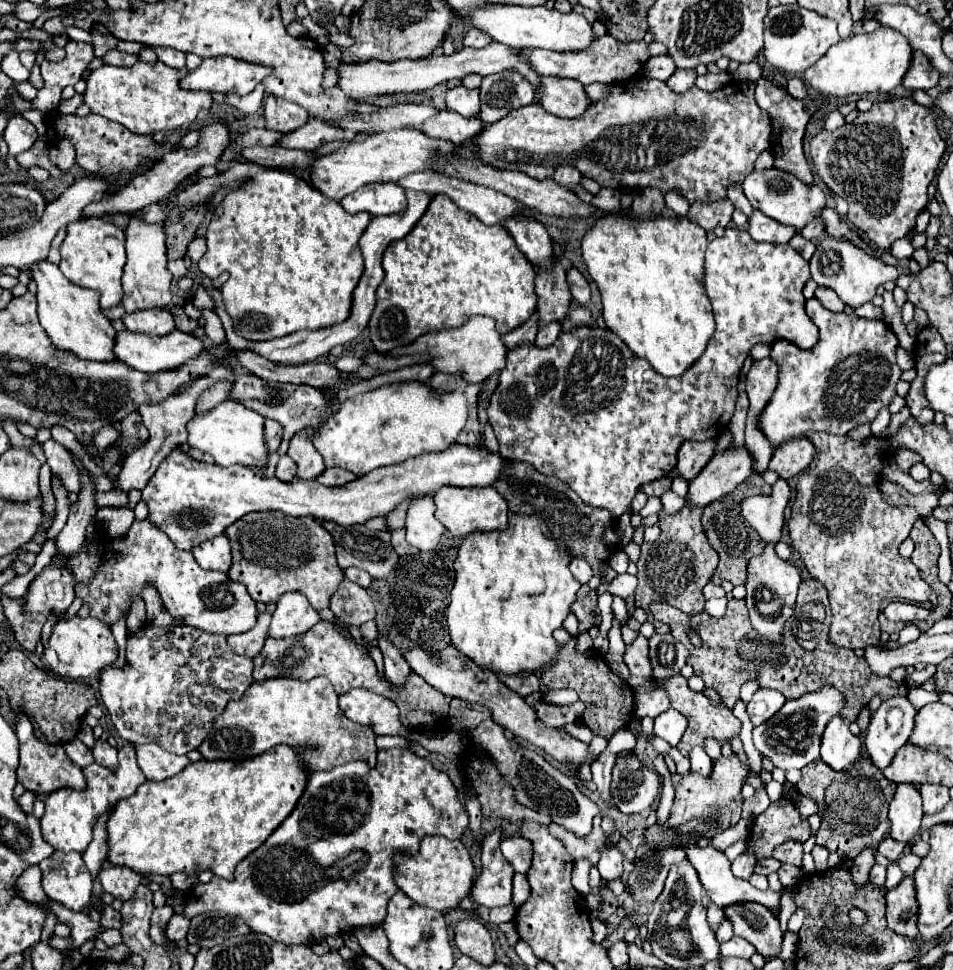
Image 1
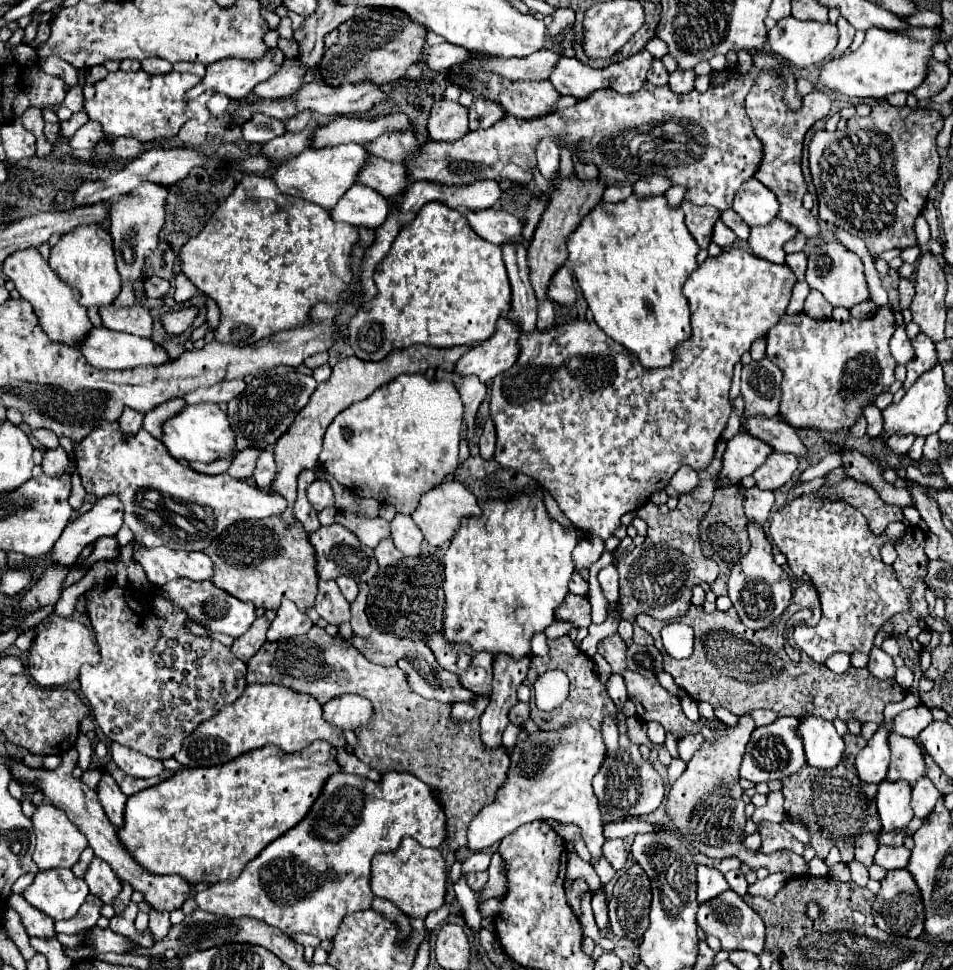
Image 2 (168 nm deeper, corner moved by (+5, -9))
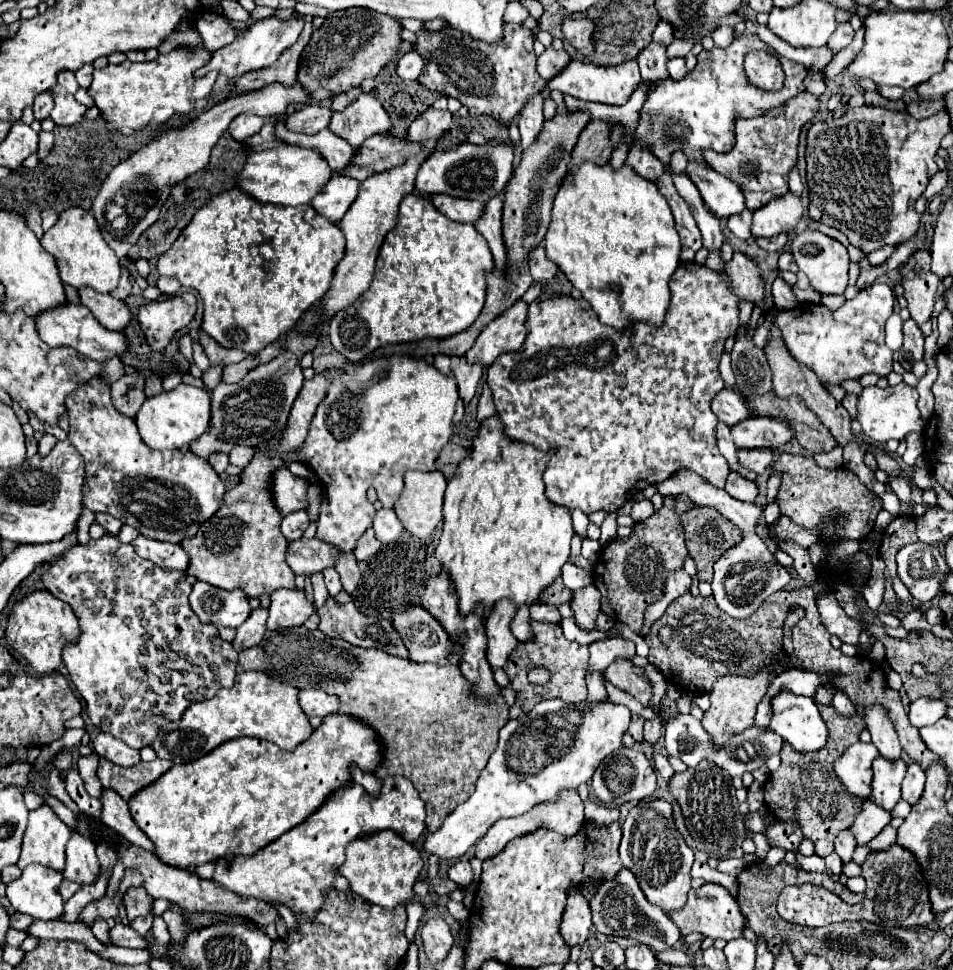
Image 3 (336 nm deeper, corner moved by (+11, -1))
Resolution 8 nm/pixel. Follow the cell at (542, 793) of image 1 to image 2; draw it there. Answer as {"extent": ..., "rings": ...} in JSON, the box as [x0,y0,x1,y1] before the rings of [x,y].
{"extent":[480,656,530,748],"rings":[[[498,656],[494,658],[494,682],[492,696],[486,712],[480,716],[480,738],[486,748],[502,746],[502,734],[506,730],[508,712],[514,704],[518,704],[518,686],[526,678],[530,658],[522,658],[522,662],[514,662],[514,658]]]}

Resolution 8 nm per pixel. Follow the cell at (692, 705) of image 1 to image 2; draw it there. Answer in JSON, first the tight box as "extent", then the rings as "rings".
{"extent":[622,670,702,740],"rings":[[[626,670],[622,676],[628,688],[628,698],[636,704],[636,712],[642,720],[660,722],[666,732],[674,736],[674,740],[702,730],[696,722],[686,718],[680,706],[680,698],[662,688],[656,678],[644,678],[642,674],[630,670]]]}

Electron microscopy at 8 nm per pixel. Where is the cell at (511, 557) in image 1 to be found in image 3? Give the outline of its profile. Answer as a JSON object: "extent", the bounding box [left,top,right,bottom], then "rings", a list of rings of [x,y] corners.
{"extent":[436,414,574,616],"rings":[[[498,414],[486,418],[472,436],[472,452],[460,462],[444,494],[444,528],[436,546],[436,558],[448,570],[448,576],[456,586],[458,608],[462,614],[470,614],[478,602],[486,608],[488,616],[492,604],[504,596],[512,598],[518,606],[532,604],[568,562],[574,532],[570,510],[552,504],[544,494],[542,482],[542,474],[552,454],[552,450],[544,452],[532,444],[506,438]]]}

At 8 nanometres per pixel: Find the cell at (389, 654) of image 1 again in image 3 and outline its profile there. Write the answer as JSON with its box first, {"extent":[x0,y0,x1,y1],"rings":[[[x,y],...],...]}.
{"extent":[334,552,360,592],"rings":[[[344,552],[336,558],[336,564],[334,564],[334,570],[340,574],[340,580],[342,580],[342,586],[346,592],[354,592],[358,580],[360,580],[360,570],[358,570],[358,564],[356,564],[356,558],[352,552]]]}

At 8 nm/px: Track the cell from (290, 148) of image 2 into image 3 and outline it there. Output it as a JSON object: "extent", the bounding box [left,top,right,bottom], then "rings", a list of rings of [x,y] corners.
{"extent":[286,104,332,134],"rings":[[[308,104],[296,110],[286,118],[286,126],[292,132],[304,132],[304,134],[316,134],[330,124],[332,110],[326,104]]]}

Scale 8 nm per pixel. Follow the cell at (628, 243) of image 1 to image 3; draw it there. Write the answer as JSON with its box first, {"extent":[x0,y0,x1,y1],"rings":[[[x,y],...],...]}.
{"extent":[544,162,680,330],"rings":[[[582,162],[568,170],[560,190],[554,196],[552,220],[544,236],[546,256],[566,274],[574,288],[582,292],[582,298],[598,314],[600,322],[624,330],[632,322],[650,322],[660,326],[670,302],[670,274],[680,262],[680,238],[668,210],[668,202],[656,190],[656,184],[636,174],[630,166],[622,164],[618,170],[610,164],[598,166],[594,162]]]}

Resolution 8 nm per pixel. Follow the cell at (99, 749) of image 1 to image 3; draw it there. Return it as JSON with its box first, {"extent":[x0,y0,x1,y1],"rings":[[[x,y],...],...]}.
{"extent":[100,790,154,854],"rings":[[[104,790],[100,802],[102,802],[102,806],[104,806],[100,820],[102,820],[108,828],[116,830],[118,836],[126,838],[126,840],[132,842],[134,846],[140,846],[140,848],[144,848],[144,850],[148,850],[148,852],[154,854],[152,842],[148,842],[146,834],[136,826],[136,822],[134,822],[132,816],[130,816],[128,804],[126,804],[118,794],[112,794],[112,790]]]}

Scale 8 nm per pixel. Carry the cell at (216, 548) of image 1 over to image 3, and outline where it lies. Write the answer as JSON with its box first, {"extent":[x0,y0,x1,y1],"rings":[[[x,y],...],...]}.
{"extent":[132,536,188,572],"rings":[[[138,536],[132,542],[132,546],[140,558],[146,558],[146,560],[158,564],[160,568],[168,568],[168,570],[174,568],[180,572],[186,572],[186,568],[188,568],[188,554],[180,548],[180,544],[158,542],[158,540]]]}

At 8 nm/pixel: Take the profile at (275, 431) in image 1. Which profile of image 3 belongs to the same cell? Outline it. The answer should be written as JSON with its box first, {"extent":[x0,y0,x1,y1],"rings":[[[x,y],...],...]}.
{"extent":[208,454,228,474],"rings":[[[210,454],[208,456],[208,464],[218,472],[218,474],[222,474],[224,470],[226,470],[226,466],[228,466],[228,454]]]}

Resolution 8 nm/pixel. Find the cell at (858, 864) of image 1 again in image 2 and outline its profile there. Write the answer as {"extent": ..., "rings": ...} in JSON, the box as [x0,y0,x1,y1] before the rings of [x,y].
{"extent":[854,834,878,868],"rings":[[[862,834],[862,838],[858,838],[858,842],[856,842],[856,856],[854,856],[854,860],[860,862],[866,868],[872,866],[874,854],[878,850],[878,840],[876,838],[878,838],[876,834]]]}

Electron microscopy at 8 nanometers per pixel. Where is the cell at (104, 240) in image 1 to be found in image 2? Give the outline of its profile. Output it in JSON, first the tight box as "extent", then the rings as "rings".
{"extent":[48,226,120,308],"rings":[[[80,226],[78,230],[64,234],[60,242],[52,248],[48,262],[58,278],[80,292],[80,304],[84,308],[110,306],[120,294],[120,278],[116,272],[112,238],[110,232],[102,226]]]}

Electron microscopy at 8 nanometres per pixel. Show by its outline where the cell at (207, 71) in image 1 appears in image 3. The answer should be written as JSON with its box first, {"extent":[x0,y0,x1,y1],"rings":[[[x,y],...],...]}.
{"extent":[196,16,304,80],"rings":[[[268,16],[260,22],[252,22],[240,38],[236,38],[234,42],[230,42],[224,48],[218,48],[212,54],[212,60],[206,66],[202,66],[200,70],[196,70],[196,76],[202,78],[210,70],[218,70],[220,74],[226,74],[232,80],[232,78],[238,78],[240,74],[266,68],[272,62],[276,62],[276,58],[298,40],[298,34],[302,32],[302,28],[304,28],[304,20],[296,18],[296,16],[290,16],[288,20],[280,20],[278,16]]]}

